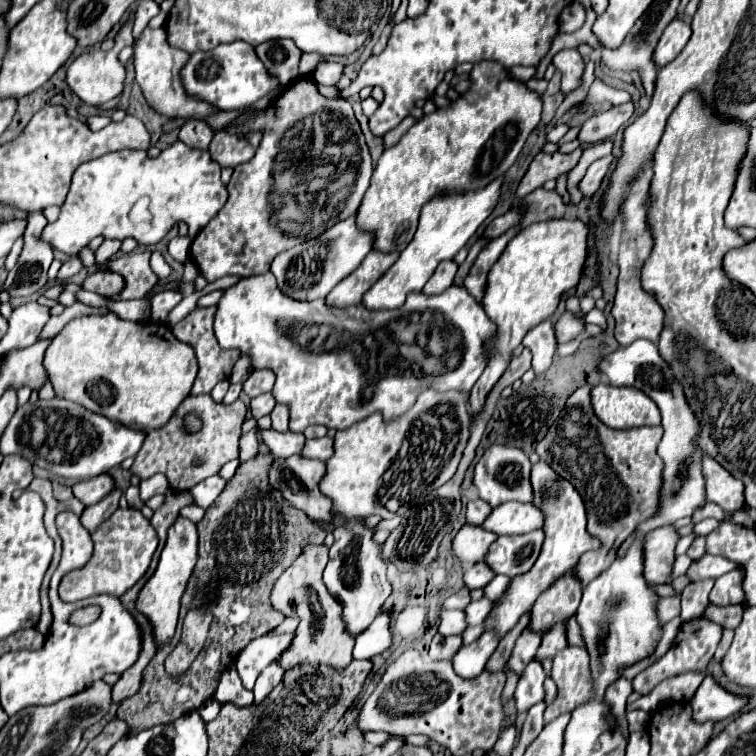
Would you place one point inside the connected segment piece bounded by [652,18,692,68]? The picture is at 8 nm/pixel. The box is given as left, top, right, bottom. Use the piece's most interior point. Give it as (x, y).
(675, 37)

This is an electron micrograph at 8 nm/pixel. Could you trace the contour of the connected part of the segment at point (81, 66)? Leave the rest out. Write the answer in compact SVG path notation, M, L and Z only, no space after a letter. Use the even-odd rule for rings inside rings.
M131 13L126 22L122 24L122 28L118 30L116 34L116 46L108 52L102 52L100 48L90 48L90 50L84 50L68 68L68 76L66 76L66 82L68 86L80 96L82 102L86 104L92 104L92 106L100 106L100 104L106 104L108 100L116 98L122 88L124 88L124 78L126 78L126 70L122 66L122 62L118 60L118 54L124 46L128 44L134 44L134 38L132 38L132 26L134 26L134 14Z

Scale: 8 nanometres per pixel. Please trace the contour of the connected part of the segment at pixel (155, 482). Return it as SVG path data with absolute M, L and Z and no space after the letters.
M154 474L154 476L140 482L140 496L142 496L144 502L148 502L156 494L166 494L168 488L170 488L168 478L162 476L162 474Z

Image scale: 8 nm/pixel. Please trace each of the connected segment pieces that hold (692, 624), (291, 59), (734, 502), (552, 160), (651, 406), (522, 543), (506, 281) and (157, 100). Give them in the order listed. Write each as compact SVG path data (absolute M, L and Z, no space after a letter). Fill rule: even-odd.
M694 618L694 620L684 622L678 630L678 636L676 636L672 648L632 680L634 690L640 694L650 694L662 680L670 678L670 676L678 676L684 672L704 672L708 662L714 656L714 650L722 638L722 632L724 632L724 628L720 624L706 620L706 618Z
M278 38L268 40L260 46L256 46L256 52L260 60L274 72L274 76L280 78L280 82L286 86L298 76L298 64L302 58L302 50L294 44L290 38Z
M702 456L702 474L706 480L706 500L716 502L728 514L742 510L744 504L744 484L736 480L728 470L724 470L714 458Z
M578 148L570 154L562 154L562 152L542 154L540 152L538 156L534 156L530 168L526 170L524 178L520 180L516 196L522 198L528 192L532 192L534 188L540 188L546 180L554 180L556 176L560 176L564 172L570 172L576 166L576 162L580 160L580 154L582 154L582 148Z
M598 384L592 388L590 396L594 414L610 428L660 424L658 406L638 388L612 388L608 384Z
M532 530L528 534L518 536L498 536L498 540L492 542L488 554L484 556L484 562L496 572L506 574L508 578L528 572L542 548L544 532Z
M576 218L538 222L532 224L530 228L520 230L516 238L510 240L498 262L490 268L482 306L488 318L496 322L498 330L486 342L488 364L470 392L472 414L482 410L486 394L492 390L492 386L508 368L514 348L522 342L530 326L550 318L558 308L562 294L566 294L570 288L578 284L582 264L586 258L586 240L588 240L588 228L584 222Z
M146 28L142 32L142 36L136 40L136 46L134 46L134 68L136 68L136 82L140 84L142 92L144 92L144 98L150 102L150 106L160 112L162 116L168 116L168 118L196 118L196 120L204 120L216 112L220 112L216 106L204 102L204 100L198 100L194 96L190 96L184 88L184 82L182 82L182 68L186 66L190 54L188 52L182 52L178 48L172 48L168 46L168 40L166 40L166 30L150 30Z

